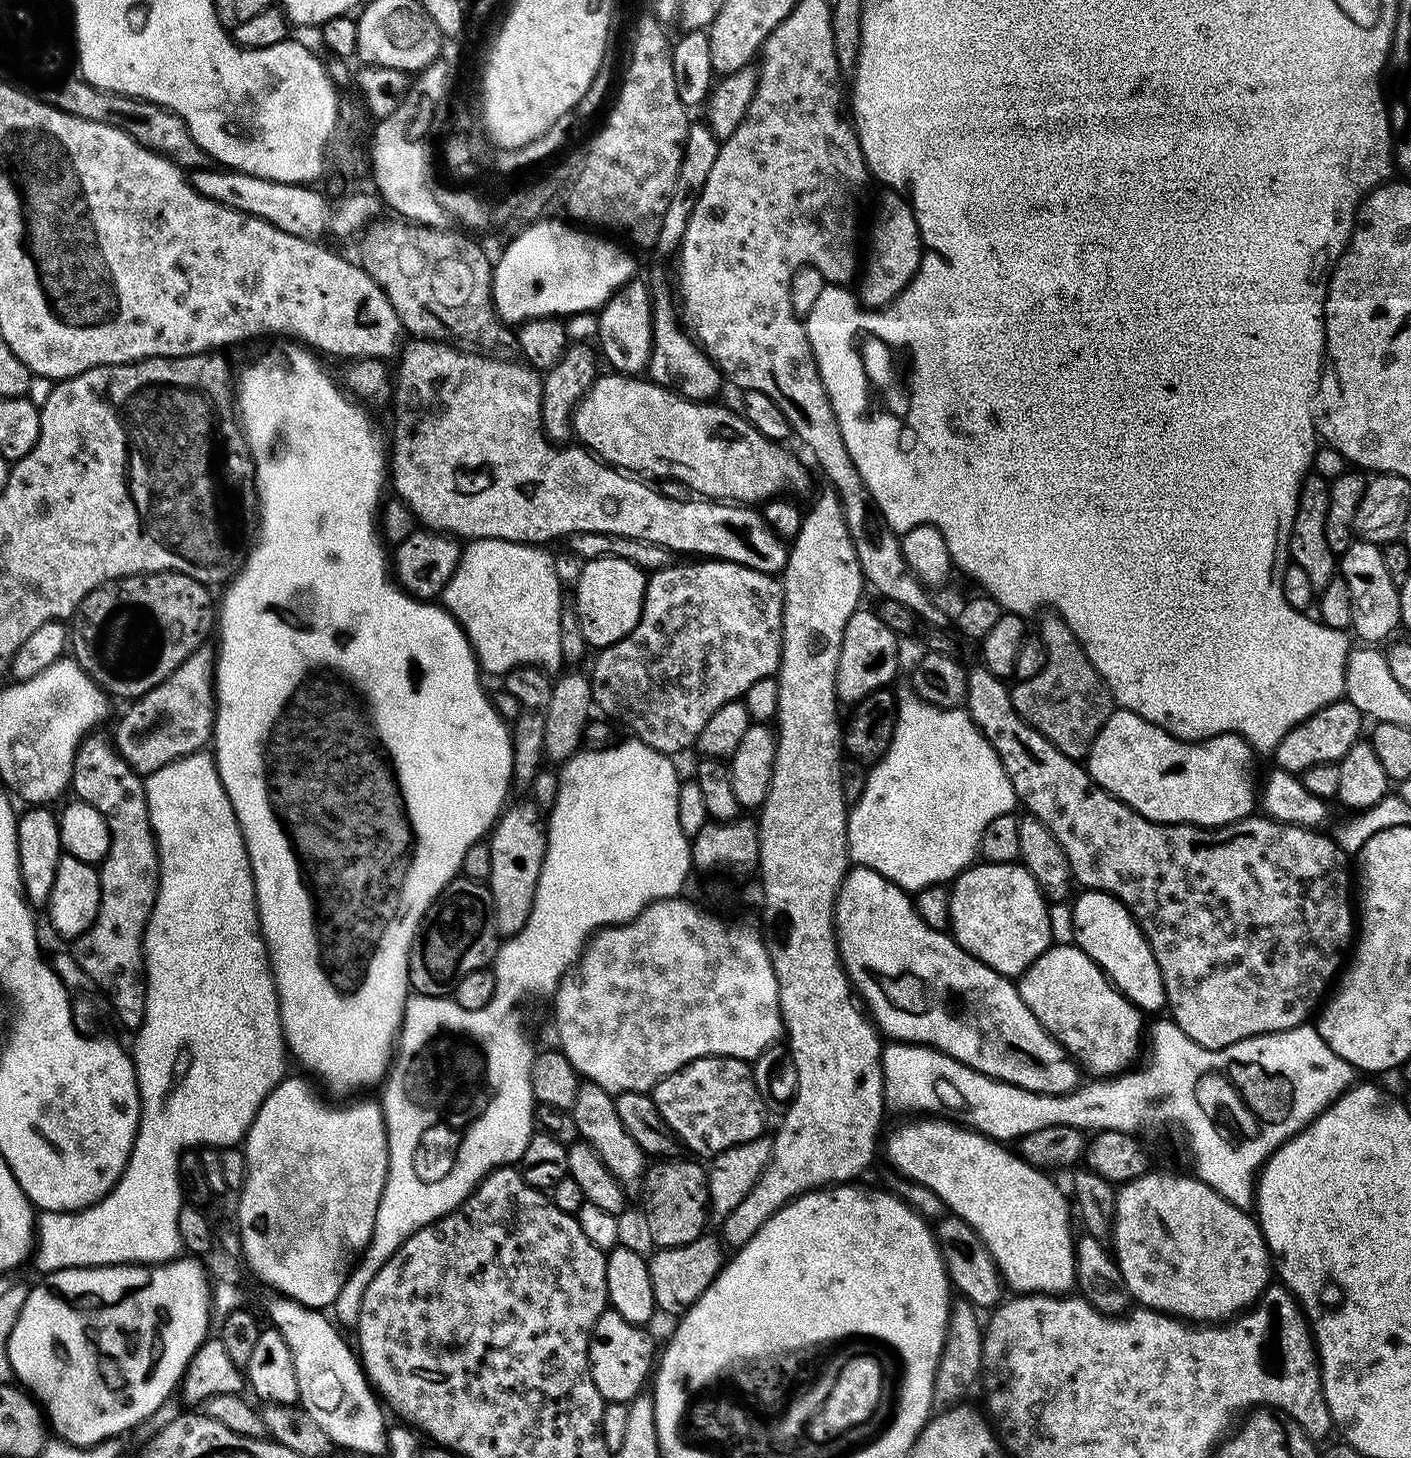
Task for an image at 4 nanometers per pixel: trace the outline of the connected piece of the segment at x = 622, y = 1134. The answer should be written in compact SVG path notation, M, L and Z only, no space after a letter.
M584 1082L580 1085L578 1098L574 1098L574 1106L570 1111L574 1118L574 1126L578 1126L580 1140L589 1144L598 1154L598 1158L602 1158L606 1168L624 1187L625 1193L639 1193L646 1171L646 1157L638 1146L638 1142L634 1142L634 1138L630 1138L630 1130L626 1130L626 1126L622 1126L622 1118L618 1118L616 1096L604 1090L602 1086Z

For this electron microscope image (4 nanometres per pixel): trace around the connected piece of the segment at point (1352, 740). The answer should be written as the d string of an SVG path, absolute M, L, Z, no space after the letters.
M1341 698L1333 704L1327 704L1325 708L1310 714L1310 718L1294 726L1290 734L1286 734L1282 742L1278 742L1274 753L1275 767L1299 774L1310 770L1310 766L1337 763L1346 754L1346 750L1350 750L1350 746L1354 746L1361 739L1360 723L1362 717L1358 706L1351 704L1348 699Z

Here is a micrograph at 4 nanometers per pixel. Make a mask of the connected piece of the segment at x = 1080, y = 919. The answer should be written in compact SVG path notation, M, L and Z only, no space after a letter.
M1084 890L1075 897L1076 905L1072 908L1072 936L1077 948L1082 949L1100 969L1105 972L1112 981L1114 987L1141 1013L1156 1012L1163 1009L1168 1003L1164 987L1162 986L1162 970L1158 970L1158 962L1148 945L1148 939L1144 937L1144 931L1136 923L1128 907L1110 892L1093 892Z

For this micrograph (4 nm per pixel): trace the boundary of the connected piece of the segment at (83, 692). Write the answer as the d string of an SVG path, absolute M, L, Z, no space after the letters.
M61 658L55 660L50 666L46 666L46 670L42 670L42 674L34 674L34 678L29 680L21 680L18 684L18 714L24 720L24 781L22 782L7 782L6 787L13 797L17 801L28 799L28 802L37 796L39 803L44 806L51 805L53 802L51 800L56 800L60 795L65 791L69 791L71 782L72 782L72 763L76 757L76 748L77 746L84 741L84 737L89 735L93 731L92 728L95 724L100 724L104 720L104 715L108 712L108 703L110 703L110 697L104 689L99 688L93 680L84 673L84 667L81 666L75 658Z

